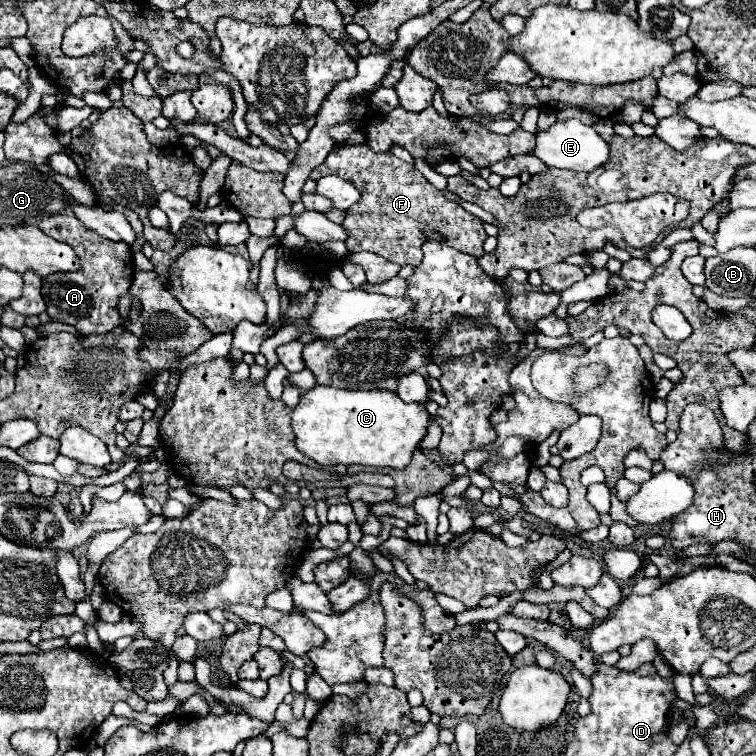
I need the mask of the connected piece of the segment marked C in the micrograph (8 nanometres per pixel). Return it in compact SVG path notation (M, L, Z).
M314 386L306 394L302 394L298 406L292 410L292 430L296 436L296 448L316 460L318 464L362 464L374 468L404 468L418 442L426 436L428 412L420 404L406 404L394 392L384 390L344 390L334 386Z

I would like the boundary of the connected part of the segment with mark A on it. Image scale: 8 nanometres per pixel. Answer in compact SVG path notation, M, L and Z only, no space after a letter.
M60 214L60 216L48 216L40 222L40 228L60 240L70 244L76 254L80 256L82 270L80 272L58 272L48 278L44 278L42 284L42 296L48 306L48 316L52 320L70 324L78 330L78 334L104 334L112 328L120 326L120 314L118 314L118 300L122 294L130 290L132 278L134 278L134 262L132 262L132 250L124 242L110 242L106 238L100 238L96 232L90 232L76 216L72 214Z

